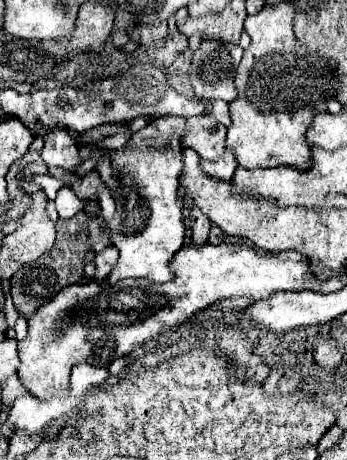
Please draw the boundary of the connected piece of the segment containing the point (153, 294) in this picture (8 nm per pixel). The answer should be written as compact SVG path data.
M205 244L201 248L195 246L183 246L175 260L171 260L173 280L169 284L153 284L149 280L123 280L115 286L103 288L95 282L87 284L73 284L63 288L51 302L37 308L37 312L27 318L29 332L25 340L19 342L19 358L21 364L17 368L17 374L21 378L21 384L37 398L51 398L55 394L61 394L69 388L69 372L75 364L87 362L95 366L107 368L113 360L123 358L125 354L133 352L135 346L151 340L153 336L161 334L167 328L173 328L177 324L183 324L189 316L195 312L207 308L209 304L223 300L223 298L255 298L265 300L275 292L281 290L305 290L311 284L311 272L307 268L307 258L297 252L281 252L281 254L267 254L259 256L253 248L245 244Z

